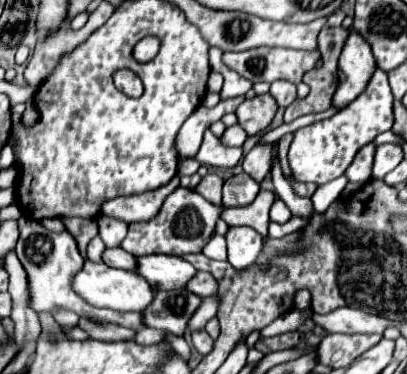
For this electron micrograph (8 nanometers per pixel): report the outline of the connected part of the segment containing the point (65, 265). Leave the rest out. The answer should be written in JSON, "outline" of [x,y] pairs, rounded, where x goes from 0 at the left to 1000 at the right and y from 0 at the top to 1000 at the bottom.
{"outline":[[[49,580],[44,602],[49,602],[49,639],[39,655],[39,676],[69,730],[84,832],[133,832],[133,826],[152,821],[152,826],[187,832],[197,848],[211,848],[211,853],[241,858],[241,864],[290,864],[290,869],[305,869],[329,885],[344,885],[354,874],[344,858],[344,837],[290,837],[280,826],[226,821],[172,773],[172,751],[177,751],[182,730],[192,730],[192,719],[201,719],[201,709],[206,709],[206,687],[197,682],[192,655],[182,644],[182,634],[172,628],[172,618],[133,623],[133,618],[118,618],[113,607],[103,607],[98,596],[74,591],[69,580]]]}

